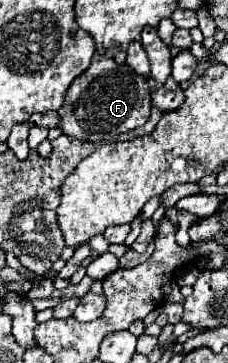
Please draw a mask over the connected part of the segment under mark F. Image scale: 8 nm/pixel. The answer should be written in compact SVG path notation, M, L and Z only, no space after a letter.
M94 54L88 70L76 76L68 88L64 104L58 110L60 122L56 128L82 142L108 144L122 132L144 126L150 116L150 102L152 98L146 76L136 74L128 64L116 64L114 58Z

